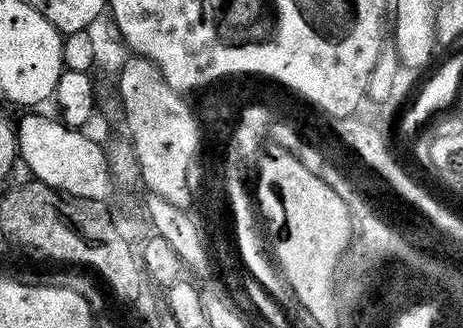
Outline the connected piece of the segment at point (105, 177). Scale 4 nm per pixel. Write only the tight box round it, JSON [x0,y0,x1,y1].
[16,111,114,202]

